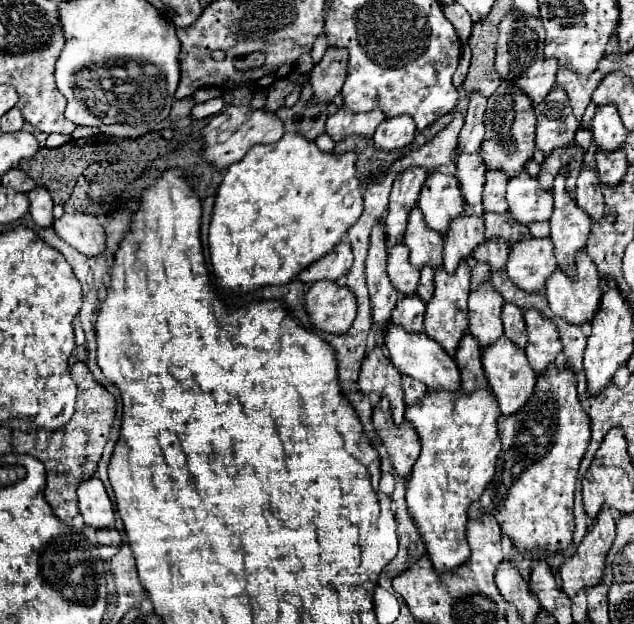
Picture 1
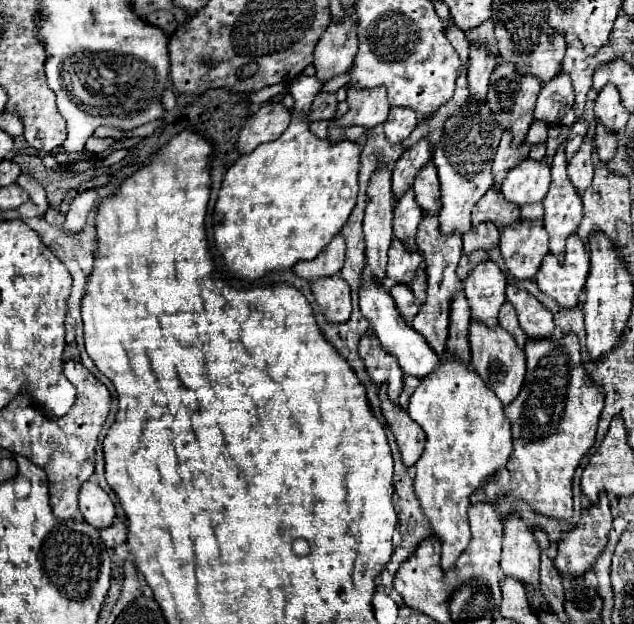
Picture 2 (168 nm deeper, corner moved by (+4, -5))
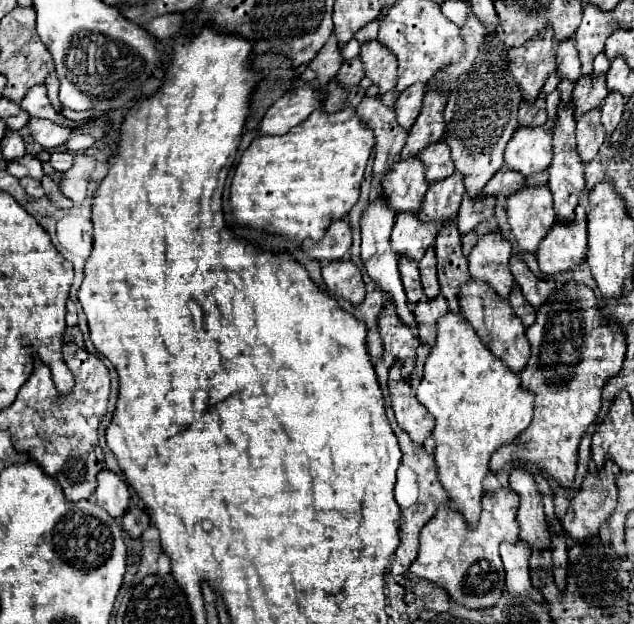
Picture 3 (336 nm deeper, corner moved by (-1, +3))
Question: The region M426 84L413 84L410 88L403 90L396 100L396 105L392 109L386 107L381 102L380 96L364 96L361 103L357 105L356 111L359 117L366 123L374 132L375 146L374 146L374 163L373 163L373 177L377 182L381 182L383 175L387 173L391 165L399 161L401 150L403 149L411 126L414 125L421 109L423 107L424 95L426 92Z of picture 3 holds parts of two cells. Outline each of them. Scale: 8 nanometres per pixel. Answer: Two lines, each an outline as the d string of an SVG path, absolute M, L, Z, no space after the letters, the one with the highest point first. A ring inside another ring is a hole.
M413 84L399 94L394 106L397 123L405 130L411 130L423 107L426 84Z
M364 96L356 107L357 114L374 132L373 177L381 182L391 165L399 161L410 130L397 123L395 108L386 107L380 96Z

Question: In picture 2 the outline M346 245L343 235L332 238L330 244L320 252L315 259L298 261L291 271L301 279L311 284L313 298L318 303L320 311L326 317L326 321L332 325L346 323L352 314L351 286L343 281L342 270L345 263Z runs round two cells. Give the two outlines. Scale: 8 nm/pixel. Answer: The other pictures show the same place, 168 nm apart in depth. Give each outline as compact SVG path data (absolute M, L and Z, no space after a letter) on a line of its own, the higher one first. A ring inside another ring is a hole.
M336 235L315 259L298 261L291 271L309 283L342 275L346 249L343 235Z
M336 275L334 277L318 279L317 281L311 282L311 291L313 298L318 303L320 311L326 317L326 321L332 325L341 325L346 323L350 315L352 314L352 301L351 301L351 286L343 281L342 275Z

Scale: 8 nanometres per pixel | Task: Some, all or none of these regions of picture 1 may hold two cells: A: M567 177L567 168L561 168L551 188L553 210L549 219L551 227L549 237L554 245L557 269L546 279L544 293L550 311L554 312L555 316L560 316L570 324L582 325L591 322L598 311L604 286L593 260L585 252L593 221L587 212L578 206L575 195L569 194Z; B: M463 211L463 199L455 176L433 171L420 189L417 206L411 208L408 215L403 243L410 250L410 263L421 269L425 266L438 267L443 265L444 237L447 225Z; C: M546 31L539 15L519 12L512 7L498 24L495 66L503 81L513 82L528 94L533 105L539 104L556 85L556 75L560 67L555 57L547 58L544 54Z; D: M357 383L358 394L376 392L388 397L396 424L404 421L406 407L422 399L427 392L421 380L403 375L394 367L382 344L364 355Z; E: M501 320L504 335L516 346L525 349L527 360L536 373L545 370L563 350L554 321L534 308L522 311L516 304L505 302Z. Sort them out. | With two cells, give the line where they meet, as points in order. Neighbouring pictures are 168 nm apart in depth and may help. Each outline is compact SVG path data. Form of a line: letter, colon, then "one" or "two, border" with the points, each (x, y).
A: two, border (584, 249), (574, 257), (573, 276), (557, 269)
B: two, border (417, 204), (425, 222), (443, 238)
C: one
D: two, border (403, 375), (400, 380), (403, 400), (406, 406)
E: two, border (523, 311), (523, 322), (527, 335), (525, 348)

